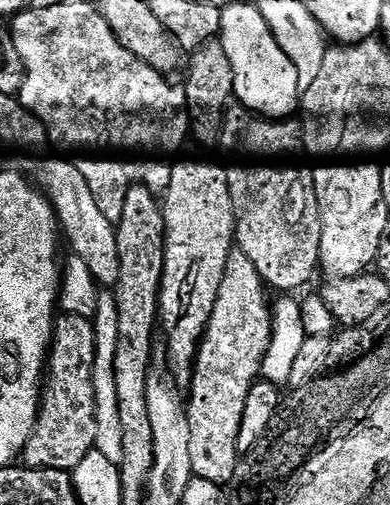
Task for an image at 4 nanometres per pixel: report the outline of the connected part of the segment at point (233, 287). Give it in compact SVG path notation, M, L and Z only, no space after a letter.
M235 251L227 259L227 271L223 271L223 283L219 283L219 299L215 299L215 311L205 328L197 359L193 363L193 379L187 386L187 412L191 427L191 467L198 481L210 481L225 487L232 481L239 454L239 427L243 423L243 407L247 407L247 395L262 376L262 365L272 341L273 309L267 286L259 271L247 255Z

